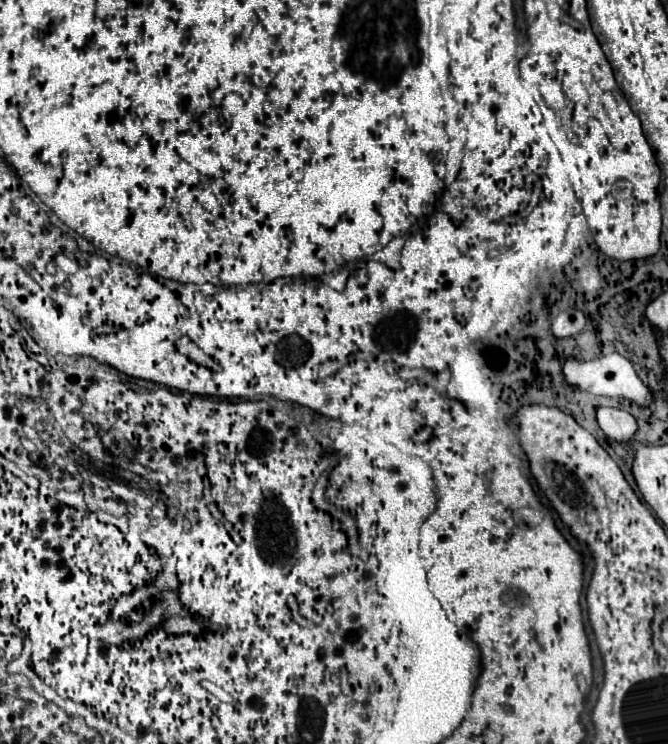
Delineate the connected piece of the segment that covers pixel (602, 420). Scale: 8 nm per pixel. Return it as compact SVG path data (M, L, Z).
M600 407L598 409L598 425L600 429L638 429L636 419L622 409L612 407Z

